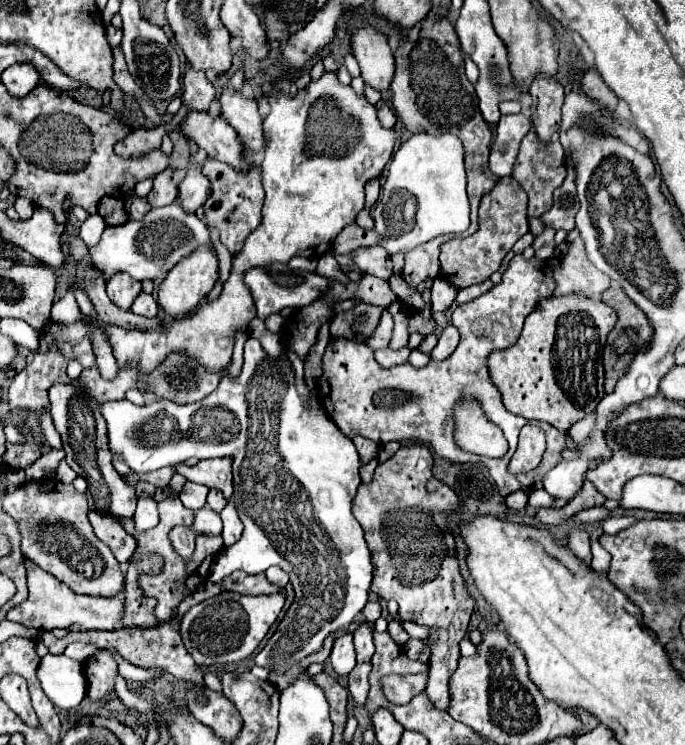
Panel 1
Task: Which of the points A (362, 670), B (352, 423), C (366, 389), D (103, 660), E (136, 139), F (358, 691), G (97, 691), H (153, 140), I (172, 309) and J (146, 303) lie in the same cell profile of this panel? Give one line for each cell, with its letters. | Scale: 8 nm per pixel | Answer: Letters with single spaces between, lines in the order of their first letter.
A F
B C
D G
E H
I
J

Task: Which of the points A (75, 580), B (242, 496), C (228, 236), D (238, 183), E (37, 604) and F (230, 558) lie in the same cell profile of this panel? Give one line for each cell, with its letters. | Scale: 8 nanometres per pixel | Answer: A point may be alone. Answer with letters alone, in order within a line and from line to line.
A
B F
C D
E

